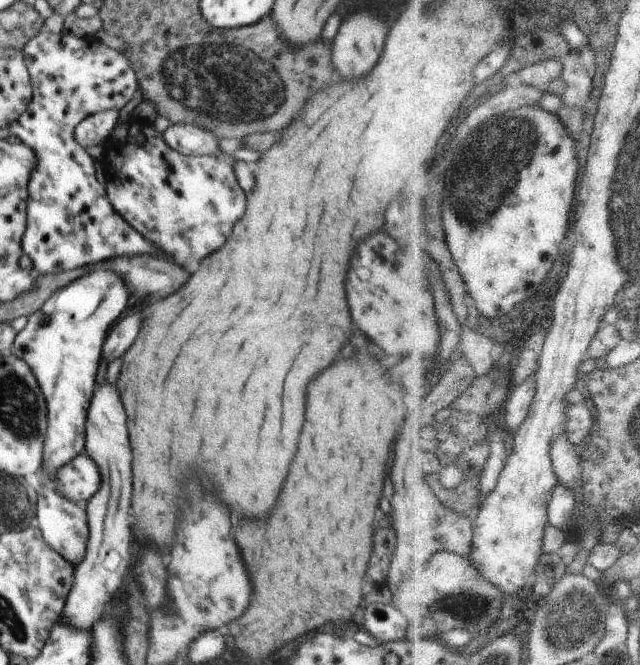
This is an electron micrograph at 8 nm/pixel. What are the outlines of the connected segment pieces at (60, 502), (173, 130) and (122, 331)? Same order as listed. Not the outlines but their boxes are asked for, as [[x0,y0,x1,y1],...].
[[35,485,88,566],[162,123,220,155],[101,314,142,362]]

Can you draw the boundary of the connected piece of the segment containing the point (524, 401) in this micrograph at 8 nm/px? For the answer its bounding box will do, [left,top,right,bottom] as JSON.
[504,372,539,433]

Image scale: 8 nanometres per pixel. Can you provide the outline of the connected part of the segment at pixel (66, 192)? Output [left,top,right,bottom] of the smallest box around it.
[9,29,160,275]

